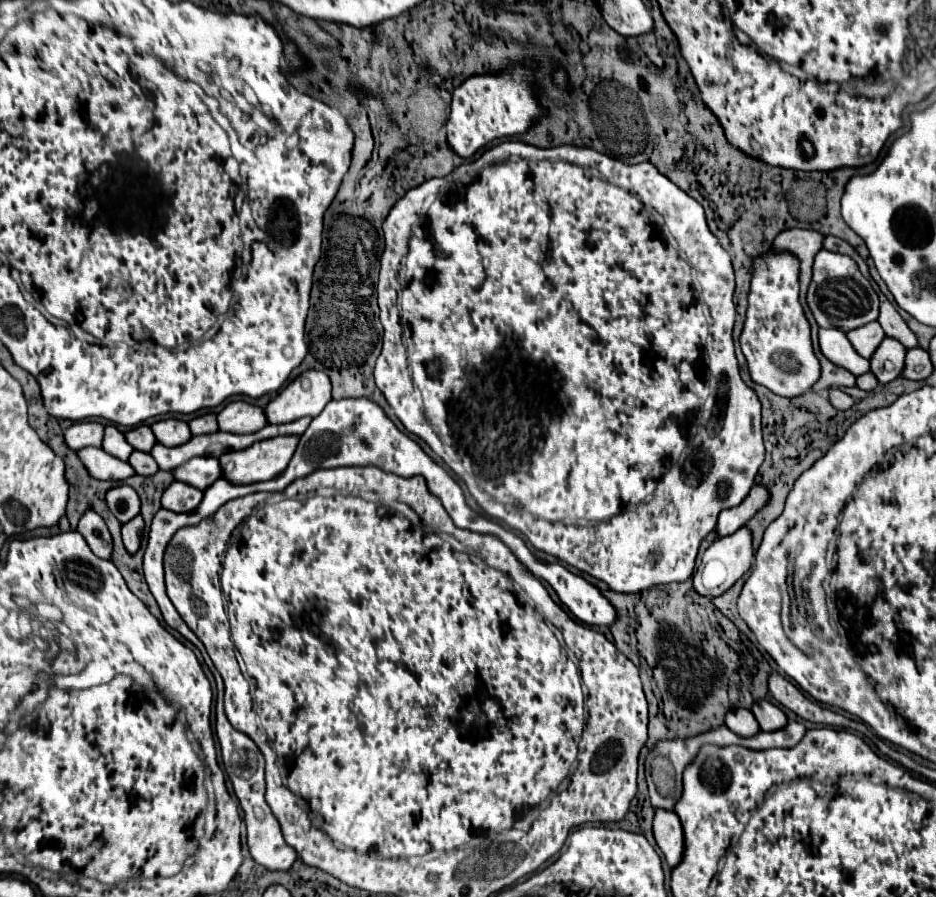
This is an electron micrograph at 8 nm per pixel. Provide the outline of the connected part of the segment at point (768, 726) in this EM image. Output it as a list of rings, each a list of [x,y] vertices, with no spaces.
[[[759,701],[751,707],[755,719],[759,721],[761,725],[761,731],[779,731],[783,727],[787,727],[787,715],[777,707],[773,705],[771,701]]]

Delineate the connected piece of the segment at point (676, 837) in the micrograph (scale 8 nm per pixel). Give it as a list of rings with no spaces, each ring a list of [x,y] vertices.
[[[655,811],[653,833],[667,865],[675,869],[683,861],[685,853],[685,835],[679,817],[673,811]]]

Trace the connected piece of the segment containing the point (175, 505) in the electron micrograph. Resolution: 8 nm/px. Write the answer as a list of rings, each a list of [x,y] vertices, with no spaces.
[[[175,481],[163,493],[161,505],[169,511],[175,511],[175,513],[191,513],[199,507],[201,501],[203,501],[203,491],[191,487],[189,483]]]

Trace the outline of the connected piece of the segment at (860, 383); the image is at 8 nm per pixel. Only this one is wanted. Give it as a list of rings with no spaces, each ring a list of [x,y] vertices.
[[[865,373],[861,377],[857,377],[857,387],[863,389],[863,391],[875,391],[879,387],[879,381],[875,379],[875,375],[871,373]]]

